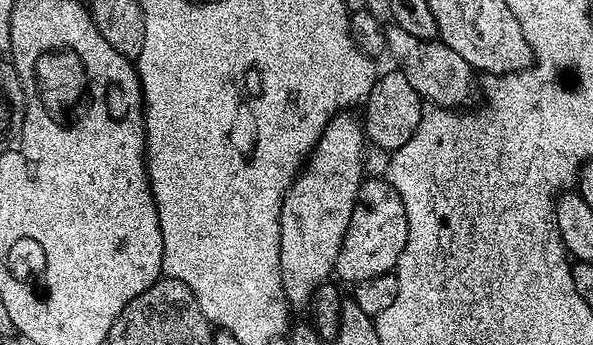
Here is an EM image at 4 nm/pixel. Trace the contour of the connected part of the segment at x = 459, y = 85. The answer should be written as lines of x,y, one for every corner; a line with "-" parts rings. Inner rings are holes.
390,26
386,28
386,47
389,55
394,55
397,71
412,82
412,90
416,90
423,101
439,104
442,108
461,109
462,104
476,88
476,72
470,67
456,50
439,42
437,39
425,40
408,34
408,30
-
475,76
475,80
474,80

